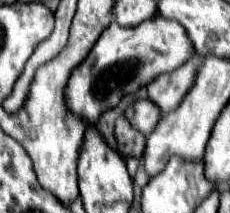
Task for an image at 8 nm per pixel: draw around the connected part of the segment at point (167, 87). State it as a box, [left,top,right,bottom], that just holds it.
[148,54,202,114]

